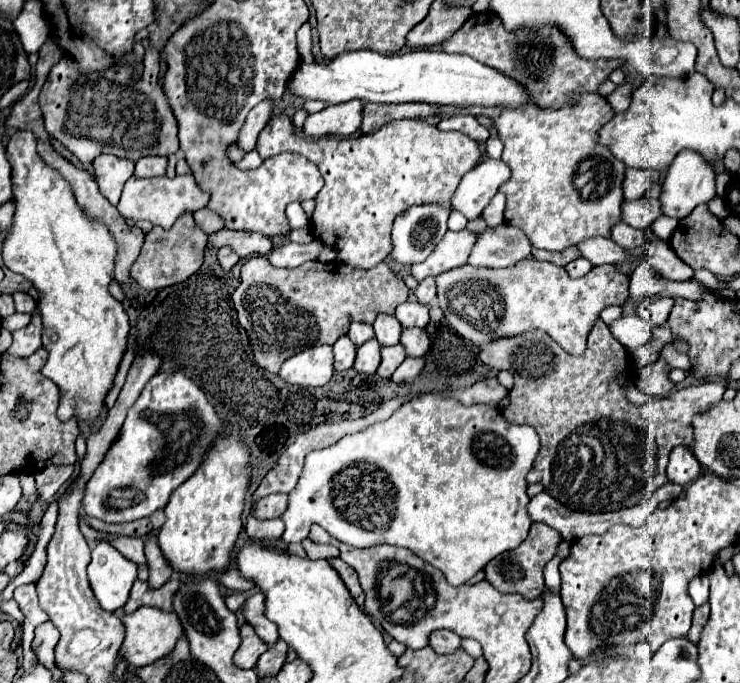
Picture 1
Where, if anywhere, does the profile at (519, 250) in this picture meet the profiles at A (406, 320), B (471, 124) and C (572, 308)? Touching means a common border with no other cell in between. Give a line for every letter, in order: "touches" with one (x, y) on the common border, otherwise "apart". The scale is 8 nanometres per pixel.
A: apart
B: apart
C: touches (497, 268)

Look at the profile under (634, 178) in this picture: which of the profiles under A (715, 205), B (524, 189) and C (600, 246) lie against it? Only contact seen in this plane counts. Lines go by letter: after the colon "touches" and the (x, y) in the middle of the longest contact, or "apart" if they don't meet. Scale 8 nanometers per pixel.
A: apart
B: touches (621, 184)
C: apart

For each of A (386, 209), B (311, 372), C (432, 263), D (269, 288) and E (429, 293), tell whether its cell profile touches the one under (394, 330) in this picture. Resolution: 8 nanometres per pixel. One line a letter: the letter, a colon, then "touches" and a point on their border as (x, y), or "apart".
A: apart
B: apart
C: apart
D: touches (384, 313)
E: apart

